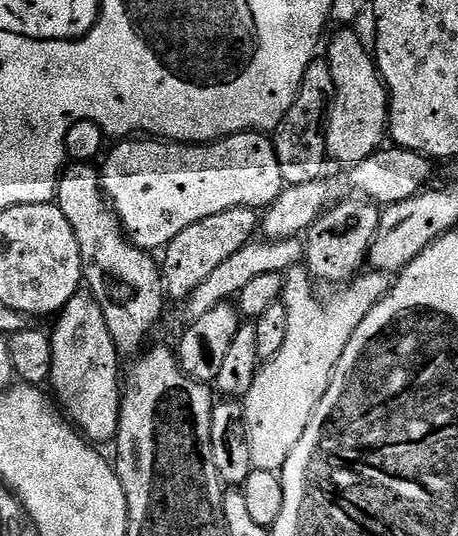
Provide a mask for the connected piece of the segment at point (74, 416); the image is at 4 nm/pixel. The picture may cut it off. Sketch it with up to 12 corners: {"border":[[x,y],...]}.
{"border":[[99,300],[58,314],[50,388],[92,443],[119,433],[119,348]]}

